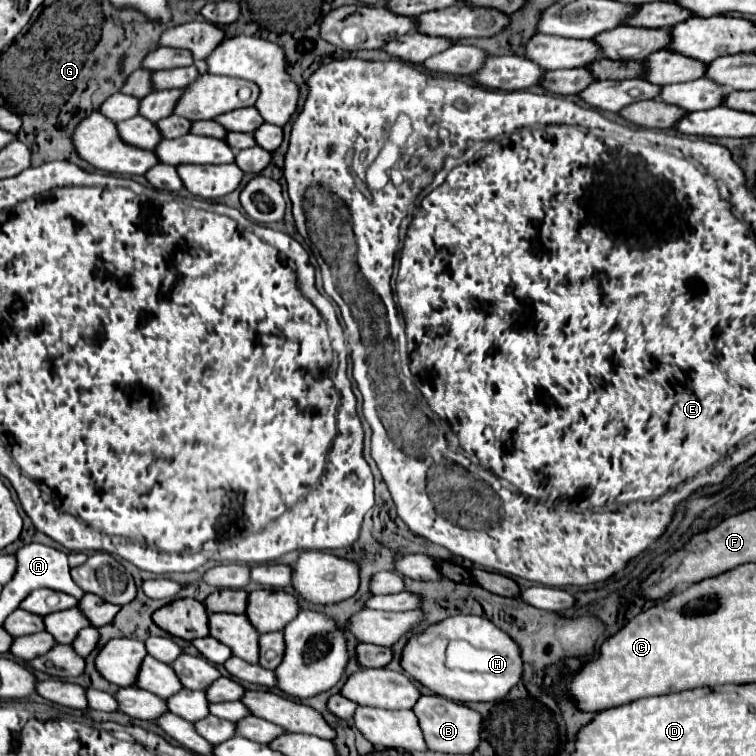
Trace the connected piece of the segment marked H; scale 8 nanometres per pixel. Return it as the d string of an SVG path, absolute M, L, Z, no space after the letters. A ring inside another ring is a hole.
M452 616L444 622L426 628L422 634L414 634L402 654L402 666L404 670L416 678L420 684L428 686L434 694L450 698L454 702L492 702L500 700L500 696L506 696L520 680L522 680L522 656L520 646L516 640L512 640L504 630L496 628L490 620L480 616ZM452 640L466 640L477 648L477 668L448 668L446 666L446 648Z

